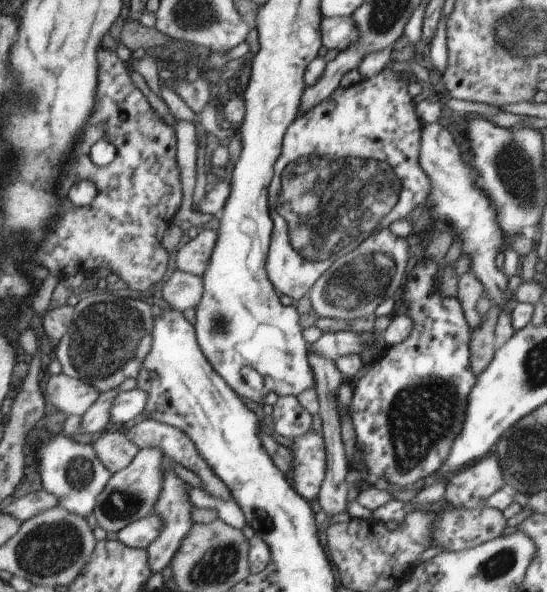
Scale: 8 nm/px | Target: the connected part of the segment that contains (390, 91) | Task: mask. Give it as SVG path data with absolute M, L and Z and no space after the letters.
M385 67L379 74L347 88L337 87L328 99L290 124L269 188L273 228L266 260L269 280L289 301L297 302L309 293L335 255L348 253L371 232L405 218L417 206L424 206L430 196L430 178L419 158L421 122L407 92L407 83Z

